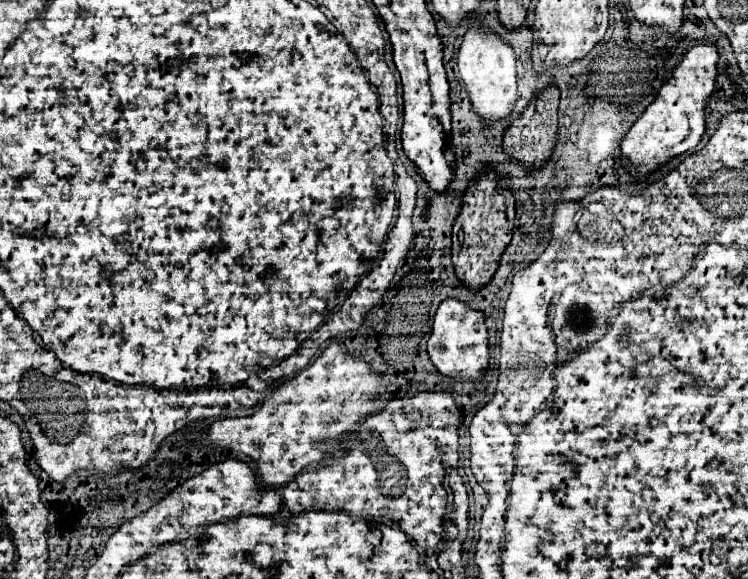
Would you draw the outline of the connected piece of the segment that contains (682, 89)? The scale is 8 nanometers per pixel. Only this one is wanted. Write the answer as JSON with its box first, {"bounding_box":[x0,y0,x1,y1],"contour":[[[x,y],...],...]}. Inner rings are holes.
{"bounding_box":[620,40,716,178],"contour":[[[698,40],[690,46],[680,62],[674,66],[672,76],[664,80],[656,98],[648,104],[644,114],[632,124],[624,136],[620,150],[622,160],[630,162],[630,174],[634,178],[644,178],[648,172],[656,170],[660,164],[668,162],[672,156],[684,154],[694,148],[704,134],[704,106],[714,90],[716,80],[716,46]]]}

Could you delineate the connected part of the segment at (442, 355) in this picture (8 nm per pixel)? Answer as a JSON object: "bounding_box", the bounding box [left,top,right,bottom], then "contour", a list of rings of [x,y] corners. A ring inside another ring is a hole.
{"bounding_box":[428,298,488,380],"contour":[[[458,298],[442,300],[428,338],[428,356],[432,364],[446,376],[460,376],[464,380],[480,378],[488,366],[488,330],[484,312],[468,306]]]}

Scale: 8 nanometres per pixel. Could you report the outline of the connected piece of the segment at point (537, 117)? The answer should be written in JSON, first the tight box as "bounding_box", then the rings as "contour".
{"bounding_box":[502,84,560,166],"contour":[[[548,84],[528,102],[526,110],[510,122],[510,126],[504,130],[504,144],[502,144],[508,156],[528,166],[542,166],[550,158],[558,132],[558,116],[556,116],[558,100],[560,100],[560,90],[556,88],[556,84]]]}

